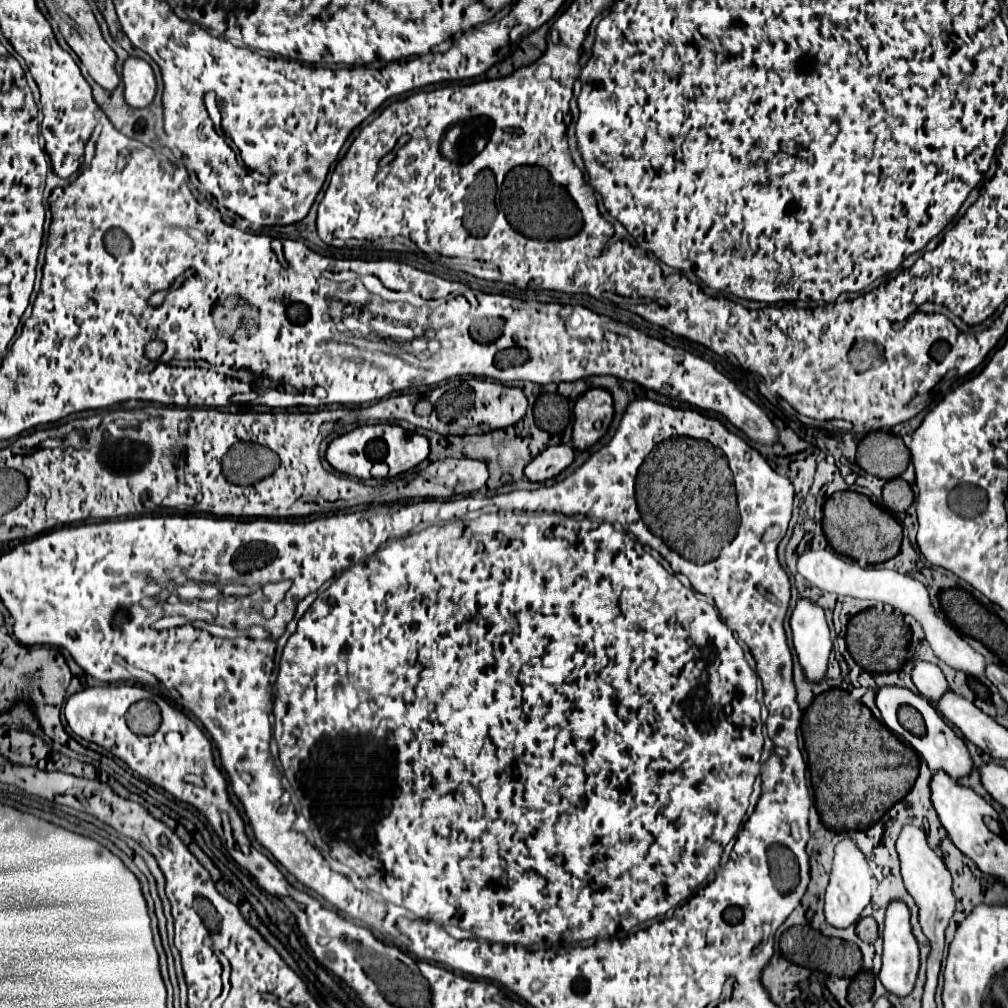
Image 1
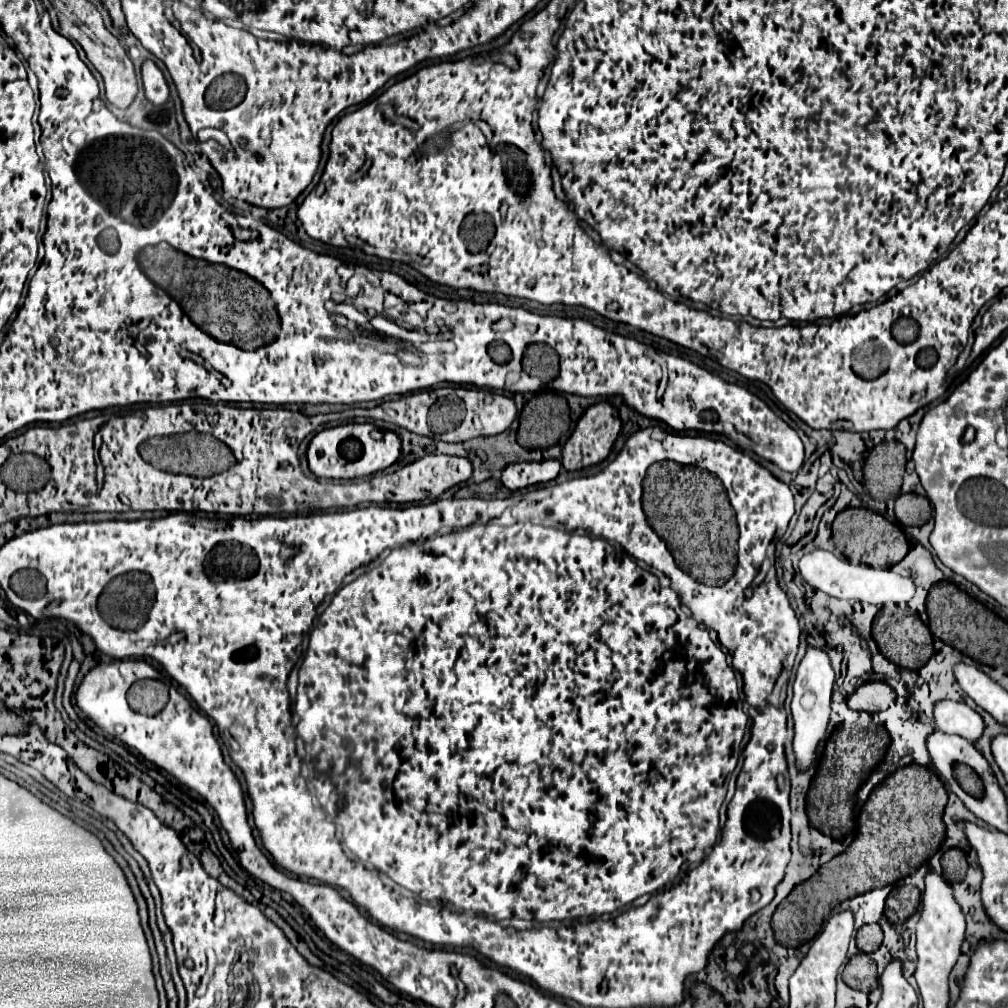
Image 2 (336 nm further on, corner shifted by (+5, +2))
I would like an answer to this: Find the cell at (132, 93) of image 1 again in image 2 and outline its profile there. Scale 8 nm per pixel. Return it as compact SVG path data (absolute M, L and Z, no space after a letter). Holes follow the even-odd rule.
M145 60L141 68L141 78L145 86L147 100L153 104L165 104L169 100L169 86L163 72L157 68L153 60Z

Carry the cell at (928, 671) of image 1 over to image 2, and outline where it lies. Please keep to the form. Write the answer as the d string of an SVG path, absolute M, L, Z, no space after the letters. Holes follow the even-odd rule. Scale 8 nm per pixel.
M951 700L935 704L935 722L941 732L967 738L973 744L981 738L985 728L983 718L973 708L969 708L965 702Z

